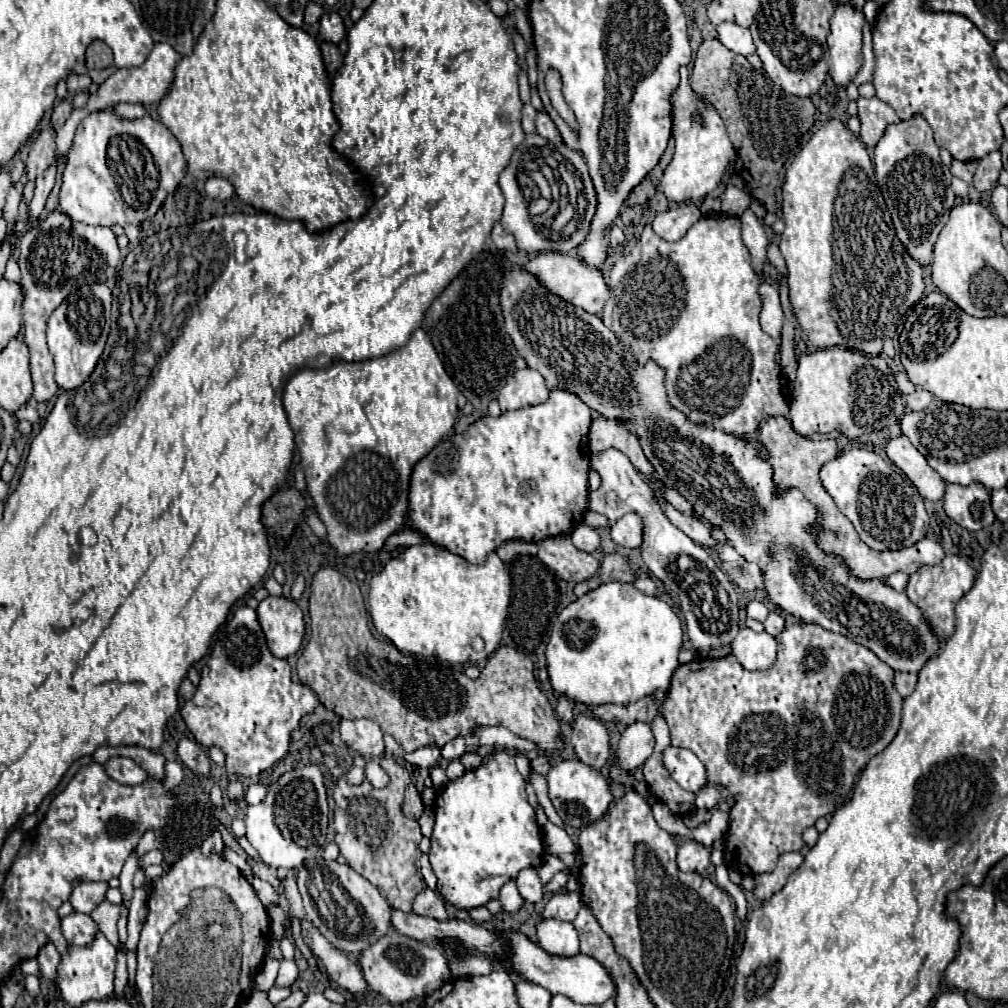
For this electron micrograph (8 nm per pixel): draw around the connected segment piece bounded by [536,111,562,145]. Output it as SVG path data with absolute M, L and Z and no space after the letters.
M540 111L540 113L536 115L536 129L538 129L538 133L540 133L542 137L546 137L546 139L550 139L550 141L554 141L556 145L560 145L560 143L562 143L560 131L556 129L554 121L550 119L550 115L548 115L546 111Z

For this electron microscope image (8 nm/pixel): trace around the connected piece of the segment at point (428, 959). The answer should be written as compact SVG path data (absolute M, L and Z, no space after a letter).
M390 931L370 947L360 951L358 963L368 987L380 993L388 1003L394 1003L394 1005L400 1005L416 997L426 997L432 991L440 989L452 977L444 951L440 947L436 945L430 947L422 941L404 937L396 931Z

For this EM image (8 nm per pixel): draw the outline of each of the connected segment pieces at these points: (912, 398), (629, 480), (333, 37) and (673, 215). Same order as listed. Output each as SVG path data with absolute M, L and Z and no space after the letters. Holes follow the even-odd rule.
M918 389L916 393L906 395L906 401L908 401L908 407L910 407L912 411L922 411L922 409L926 409L926 407L930 405L932 395L930 395L928 391L924 391L924 389Z
M606 449L606 453L600 453L598 457L592 455L590 459L592 469L596 469L602 477L600 489L590 493L590 511L606 515L610 521L626 513L640 515L644 523L644 541L640 545L642 561L650 569L650 573L664 583L666 589L678 593L680 609L686 619L686 635L696 653L706 659L710 657L712 649L720 649L724 645L730 647L740 629L740 607L736 589L726 577L726 573L714 563L714 559L702 545L694 543L686 533L682 533L676 525L670 523L658 503L656 491L642 479L642 473L632 467L630 459L624 453L616 453L616 449ZM680 555L688 555L694 561L688 571L678 569L676 561ZM720 587L726 591L728 597L718 597Z
M328 9L320 19L320 33L318 41L332 41L338 43L344 37L344 21L336 9Z
M684 203L674 209L662 211L654 217L654 231L666 241L678 241L686 235L686 231L702 217L700 209L694 203Z

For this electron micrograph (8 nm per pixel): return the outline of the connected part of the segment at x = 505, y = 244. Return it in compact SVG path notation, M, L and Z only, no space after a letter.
M496 223L496 225L492 227L492 241L494 241L494 245L496 245L498 249L512 251L512 253L516 253L516 251L518 251L514 237L512 237L510 233L506 233L506 231L502 229L502 225L500 225L500 223Z

